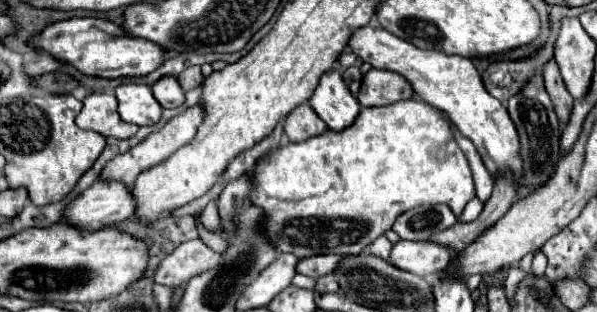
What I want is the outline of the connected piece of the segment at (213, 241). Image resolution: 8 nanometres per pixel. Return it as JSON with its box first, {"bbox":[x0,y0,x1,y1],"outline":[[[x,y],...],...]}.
{"bbox":[194,212,226,254],"outline":[[[196,212],[196,214],[194,214],[194,220],[196,220],[196,228],[198,228],[198,234],[200,234],[200,240],[202,240],[206,246],[210,246],[214,252],[222,254],[222,248],[226,248],[226,240],[222,240],[222,234],[212,234],[210,230],[206,230],[206,226],[202,224],[200,216],[202,216],[202,212]]]}

